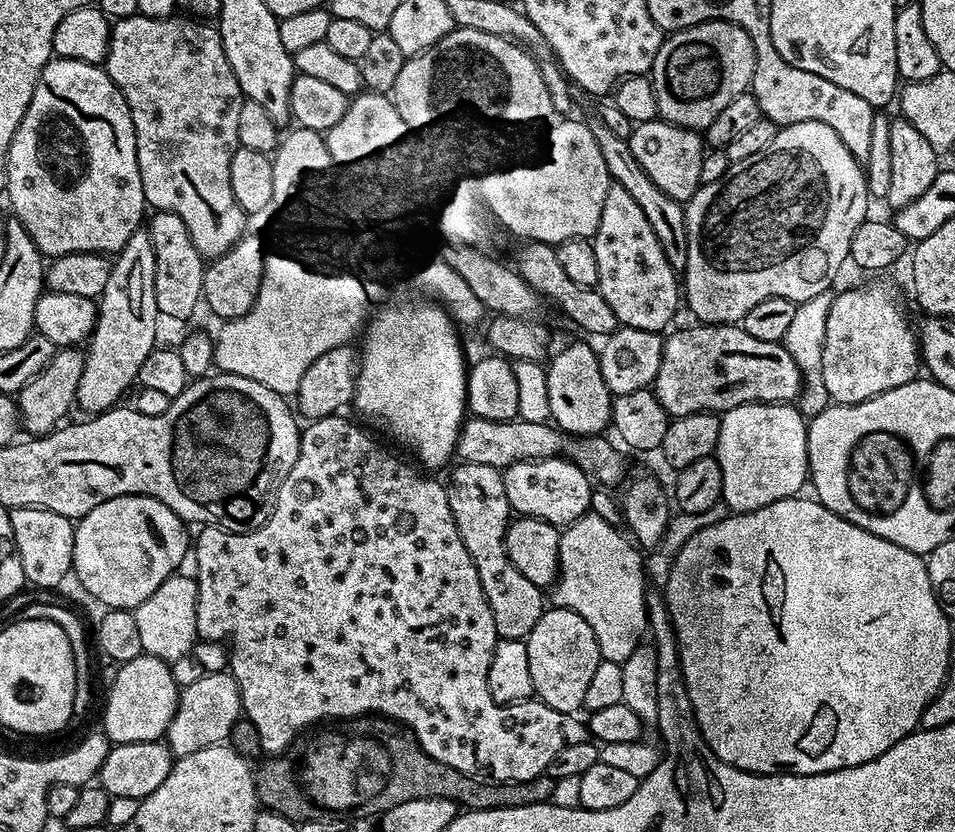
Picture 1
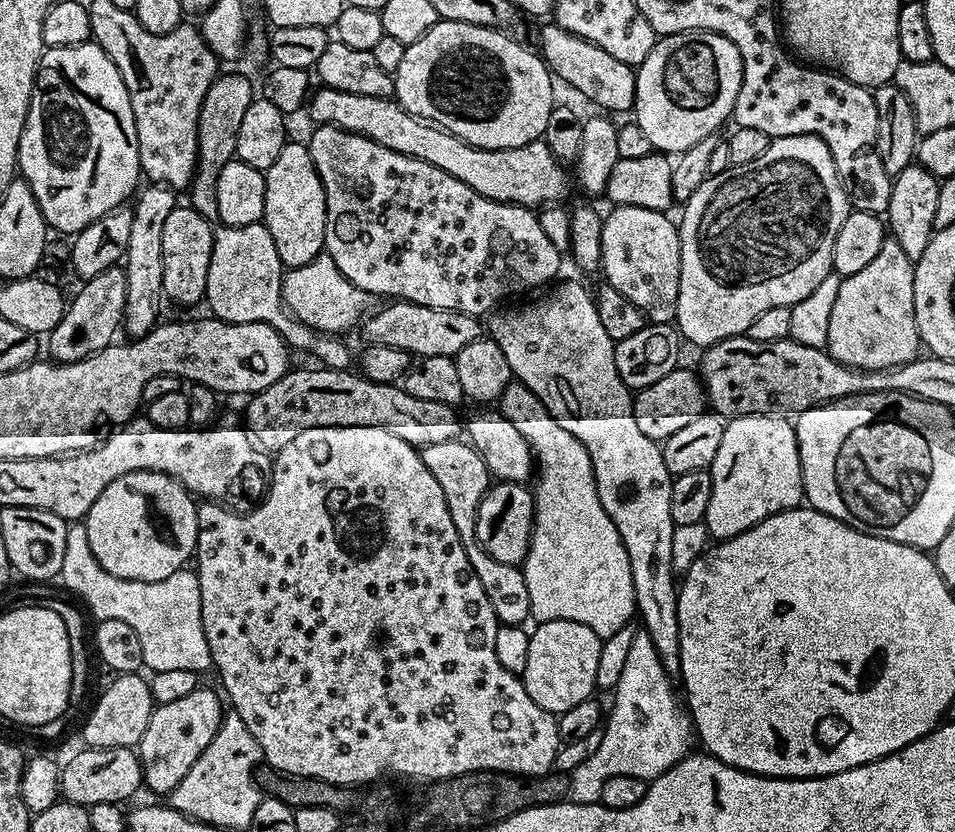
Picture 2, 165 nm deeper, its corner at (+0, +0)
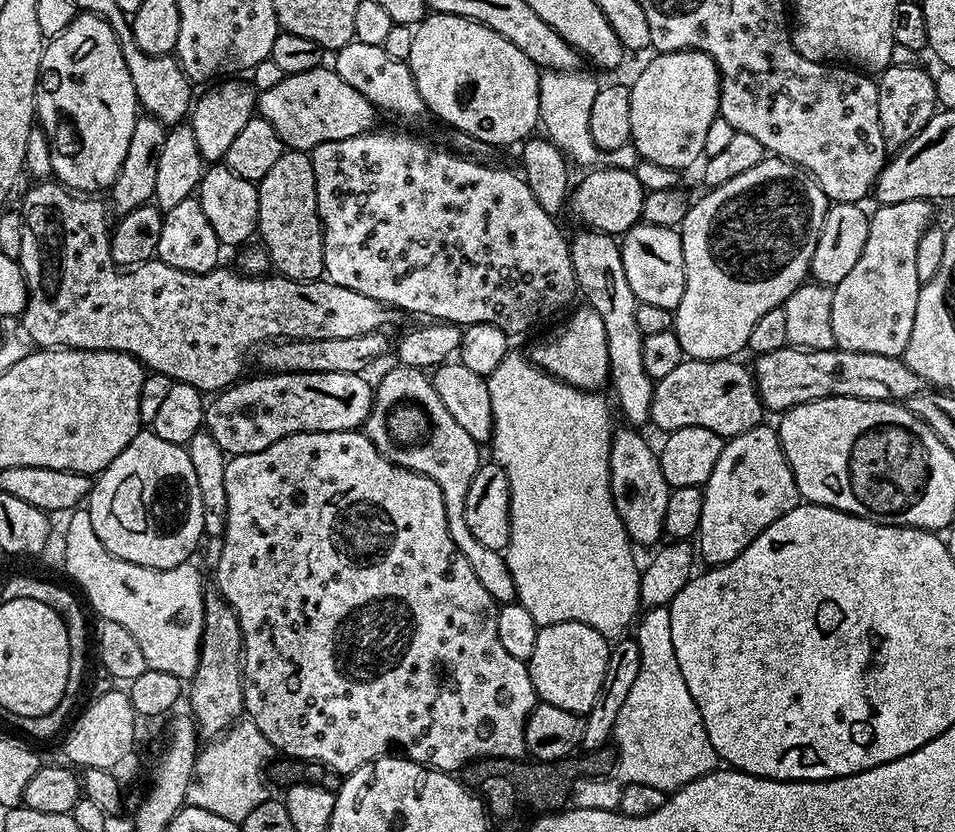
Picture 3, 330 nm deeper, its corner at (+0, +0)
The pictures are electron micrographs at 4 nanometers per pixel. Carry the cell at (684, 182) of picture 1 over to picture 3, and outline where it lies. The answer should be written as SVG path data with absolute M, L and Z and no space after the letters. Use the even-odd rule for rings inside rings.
M596 166L580 181L575 181L570 192L570 212L581 220L585 229L605 232L607 236L623 237L634 225L641 223L642 202L645 188L638 182L635 171L630 168Z

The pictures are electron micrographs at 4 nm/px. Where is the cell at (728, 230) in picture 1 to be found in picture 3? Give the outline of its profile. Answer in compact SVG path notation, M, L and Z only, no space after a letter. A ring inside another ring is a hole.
M769 155L758 166L753 166L751 170L745 170L743 174L738 174L738 178L730 178L730 182L722 182L722 186L708 188L705 196L700 201L693 203L688 209L683 224L678 231L682 242L682 254L684 255L684 269L686 270L686 286L682 294L682 302L674 309L674 331L678 342L682 342L682 350L685 357L693 360L727 360L739 357L748 346L750 330L754 330L758 318L766 314L766 310L774 310L781 307L798 290L800 284L809 279L814 258L814 246L818 246L818 234L822 230L822 222L826 218L830 201L826 194L816 184L816 181L796 164L788 160L780 160L777 156Z

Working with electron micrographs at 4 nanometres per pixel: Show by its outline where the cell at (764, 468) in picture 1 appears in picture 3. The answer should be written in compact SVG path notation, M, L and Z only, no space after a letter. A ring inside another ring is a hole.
M764 422L756 428L739 432L725 443L718 458L718 466L714 466L714 474L710 474L710 478L702 485L702 491L704 505L698 533L698 556L708 566L729 564L731 560L738 558L738 554L742 554L742 550L746 550L746 546L750 546L750 542L754 542L754 538L758 538L758 534L762 534L766 526L782 518L782 514L794 510L802 500L794 482L794 474L780 445L780 433L775 427L767 428L767 423Z

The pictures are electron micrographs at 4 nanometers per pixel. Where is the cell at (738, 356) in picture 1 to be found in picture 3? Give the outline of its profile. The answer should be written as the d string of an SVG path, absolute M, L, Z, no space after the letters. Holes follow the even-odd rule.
M786 347L774 354L756 356L754 375L760 402L769 413L783 414L788 409L831 396L907 402L922 390L922 381L899 356L844 352L841 348L810 350Z

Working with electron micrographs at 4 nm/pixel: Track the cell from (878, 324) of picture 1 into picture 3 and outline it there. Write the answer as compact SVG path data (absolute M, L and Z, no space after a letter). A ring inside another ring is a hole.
M907 200L893 204L879 205L868 217L866 247L858 258L858 263L851 268L850 274L842 278L832 288L832 309L830 322L834 326L836 347L844 352L861 352L862 354L886 354L903 357L910 342L910 330L914 330L914 310L918 310L918 294L922 283L917 275L915 255L918 242L933 223L933 205L927 200Z

